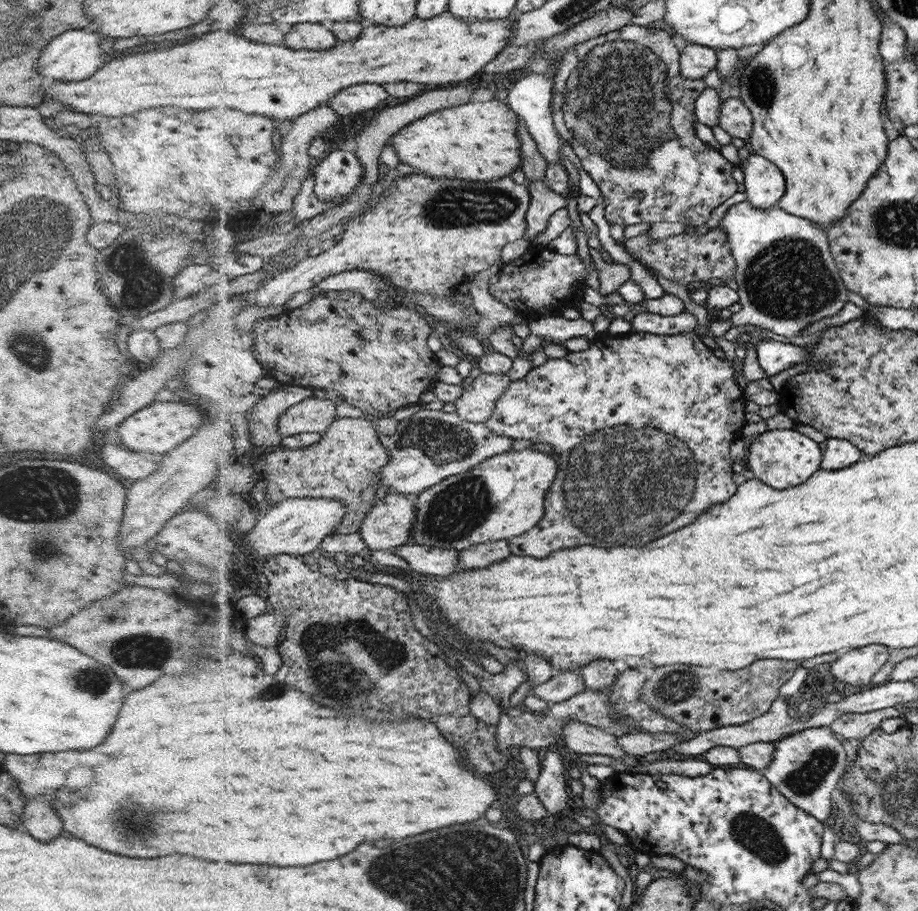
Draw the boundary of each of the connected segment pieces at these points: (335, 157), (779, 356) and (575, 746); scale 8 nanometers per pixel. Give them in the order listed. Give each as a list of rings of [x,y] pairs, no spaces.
[[[333,149],[312,173],[316,176],[315,194],[330,202],[355,192],[365,179],[365,166],[356,153]]]
[[[773,340],[755,344],[758,363],[769,377],[810,360],[811,350],[805,346]]]
[[[570,720],[562,734],[561,745],[577,754],[602,754],[616,760],[626,761],[627,755],[618,747],[616,737],[598,727]]]

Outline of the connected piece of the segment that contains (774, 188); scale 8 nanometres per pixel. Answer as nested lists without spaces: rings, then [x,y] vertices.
[[[754,152],[743,161],[741,169],[744,173],[744,193],[750,204],[758,204],[758,208],[776,206],[785,196],[785,175],[766,157]]]

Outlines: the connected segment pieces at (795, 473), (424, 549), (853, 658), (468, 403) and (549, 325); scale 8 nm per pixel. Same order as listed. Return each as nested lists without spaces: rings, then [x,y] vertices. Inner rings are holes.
[[[767,430],[752,438],[748,446],[750,470],[757,479],[778,490],[796,487],[812,478],[816,470],[820,471],[820,462],[823,458],[820,446],[796,430]]]
[[[414,542],[390,551],[407,560],[411,568],[419,574],[434,576],[454,574],[456,566],[459,566],[462,552],[457,548],[434,548]]]
[[[883,644],[868,645],[852,649],[831,663],[832,674],[852,686],[869,685],[874,674],[884,666],[888,658],[888,647]]]
[[[482,372],[479,376],[469,379],[462,398],[456,402],[456,412],[468,422],[486,422],[494,412],[497,400],[511,383],[505,374]]]
[[[553,314],[541,316],[528,324],[531,334],[536,334],[542,338],[550,339],[554,342],[564,343],[570,338],[583,336],[590,342],[597,340],[597,332],[593,324],[582,317],[576,320],[565,319],[564,317]]]

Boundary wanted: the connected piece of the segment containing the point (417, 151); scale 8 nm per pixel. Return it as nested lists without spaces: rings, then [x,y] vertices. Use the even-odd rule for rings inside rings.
[[[480,97],[476,98],[476,102],[450,108],[446,112],[438,112],[420,122],[414,122],[412,128],[404,128],[393,142],[395,152],[398,152],[402,162],[412,164],[428,176],[490,182],[512,174],[523,162],[520,158],[520,142],[516,136],[518,124],[517,113],[506,100]]]

